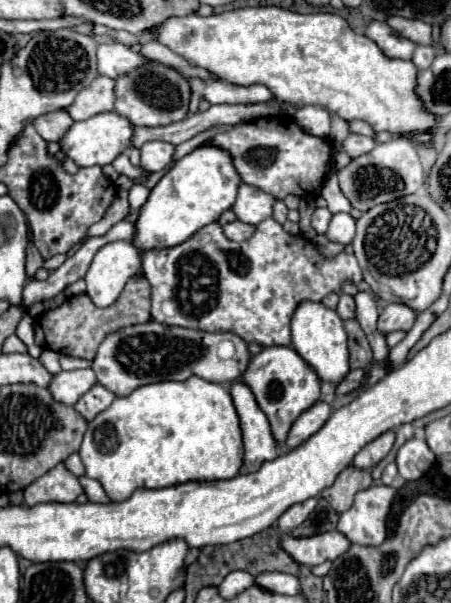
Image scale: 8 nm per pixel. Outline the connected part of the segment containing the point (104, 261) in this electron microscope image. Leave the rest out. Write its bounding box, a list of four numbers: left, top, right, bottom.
[87,241,141,307]

